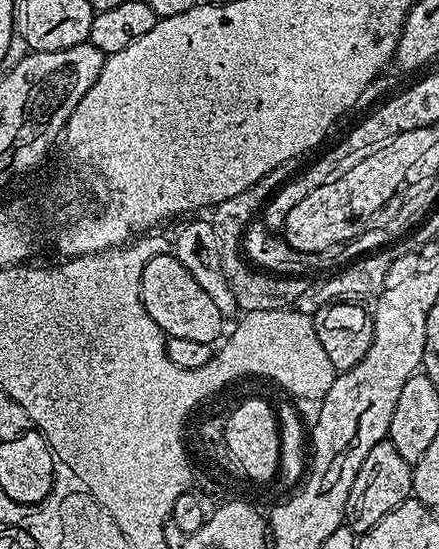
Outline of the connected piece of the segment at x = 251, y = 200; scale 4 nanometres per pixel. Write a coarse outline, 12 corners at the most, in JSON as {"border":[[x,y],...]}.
{"border":[[284,161],[209,212],[239,312],[293,308],[297,274],[271,274],[243,254],[243,235],[299,170]]}

